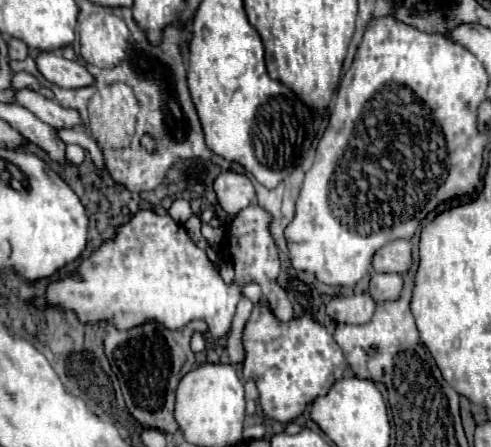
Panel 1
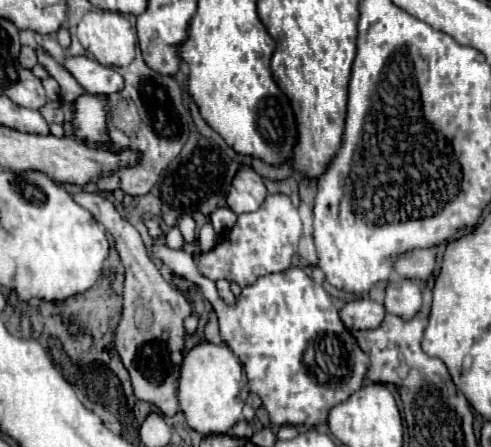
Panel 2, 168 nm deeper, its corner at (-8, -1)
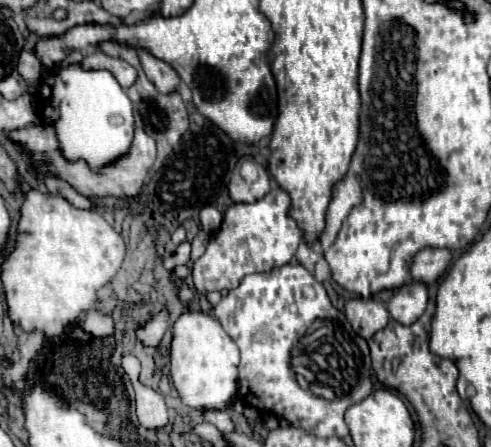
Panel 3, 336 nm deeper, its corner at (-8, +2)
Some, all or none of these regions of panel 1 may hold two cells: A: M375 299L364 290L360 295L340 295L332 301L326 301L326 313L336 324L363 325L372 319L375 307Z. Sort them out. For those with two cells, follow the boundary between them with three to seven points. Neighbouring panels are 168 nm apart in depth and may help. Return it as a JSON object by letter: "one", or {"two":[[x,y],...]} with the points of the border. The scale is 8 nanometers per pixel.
{"A":"one"}

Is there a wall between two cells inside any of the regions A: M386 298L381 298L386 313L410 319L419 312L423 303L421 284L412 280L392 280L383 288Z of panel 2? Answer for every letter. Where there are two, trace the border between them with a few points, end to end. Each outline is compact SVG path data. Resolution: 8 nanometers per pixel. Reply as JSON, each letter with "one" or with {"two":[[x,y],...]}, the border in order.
{"A":"one"}

